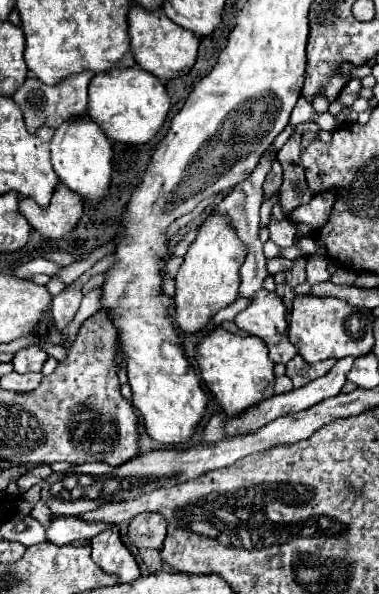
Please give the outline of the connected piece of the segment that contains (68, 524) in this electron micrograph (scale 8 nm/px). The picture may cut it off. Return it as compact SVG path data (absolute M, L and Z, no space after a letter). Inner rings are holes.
M55 516L51 526L47 528L47 540L57 546L71 544L75 540L91 540L111 526L113 524L109 522L87 522L77 516Z

